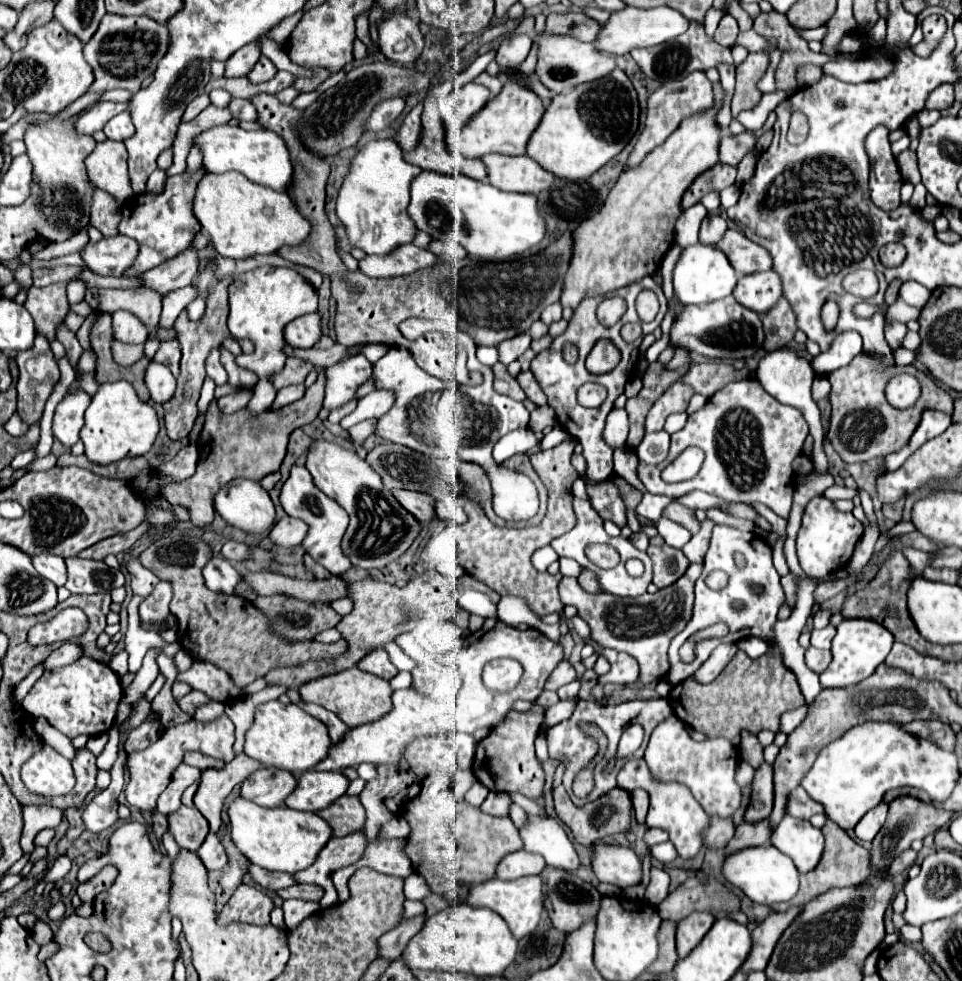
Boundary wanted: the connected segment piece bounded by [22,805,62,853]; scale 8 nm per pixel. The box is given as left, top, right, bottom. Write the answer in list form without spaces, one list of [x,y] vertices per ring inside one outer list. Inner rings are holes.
[[[24,807],[24,831],[22,831],[22,851],[32,853],[34,837],[42,829],[54,829],[62,821],[62,809],[54,807]]]

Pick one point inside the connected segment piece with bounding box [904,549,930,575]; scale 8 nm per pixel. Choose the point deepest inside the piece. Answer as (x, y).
(918, 559)

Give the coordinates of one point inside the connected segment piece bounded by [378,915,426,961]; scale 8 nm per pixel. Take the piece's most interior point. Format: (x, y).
(391, 944)

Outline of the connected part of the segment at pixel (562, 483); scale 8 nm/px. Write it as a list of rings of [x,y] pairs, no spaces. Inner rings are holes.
[[[568,437],[554,449],[536,451],[530,455],[534,471],[538,473],[540,481],[548,489],[546,517],[534,527],[522,527],[522,529],[496,527],[494,523],[488,521],[488,517],[482,513],[482,507],[476,501],[470,501],[470,499],[464,501],[464,511],[468,515],[468,521],[462,525],[458,563],[466,569],[468,575],[486,583],[498,595],[524,597],[528,601],[530,609],[540,617],[564,609],[564,605],[558,597],[558,583],[560,583],[562,575],[550,575],[550,573],[536,571],[534,565],[530,563],[530,557],[538,547],[548,545],[552,539],[564,535],[566,531],[570,531],[576,525],[576,513],[572,509],[572,483],[578,477],[578,473],[570,465],[574,447],[576,447],[574,437]]]

